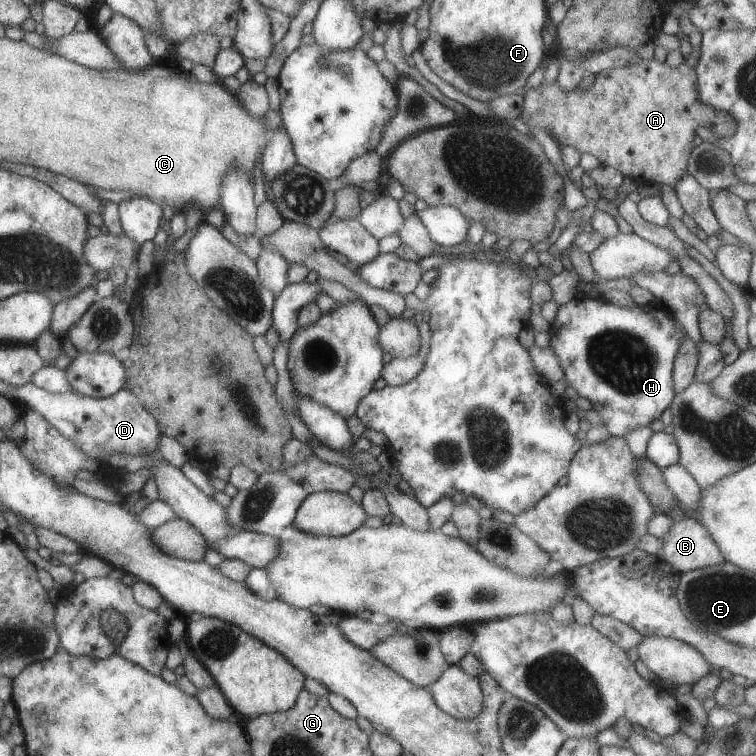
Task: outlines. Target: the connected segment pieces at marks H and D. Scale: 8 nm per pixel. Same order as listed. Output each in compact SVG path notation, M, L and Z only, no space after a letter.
M583 294L560 305L552 324L549 347L559 359L565 381L580 397L592 403L610 435L623 437L628 429L649 427L671 406L675 396L673 369L683 339L687 336L680 322L662 304L649 303L632 308L616 306L602 296L589 298Z
M33 383L15 385L14 398L28 404L48 423L58 430L60 435L72 440L78 448L90 457L101 460L108 453L122 455L142 455L154 452L162 435L156 420L139 404L136 396L127 389L113 396L94 399L83 396L74 390L64 393L50 393Z

